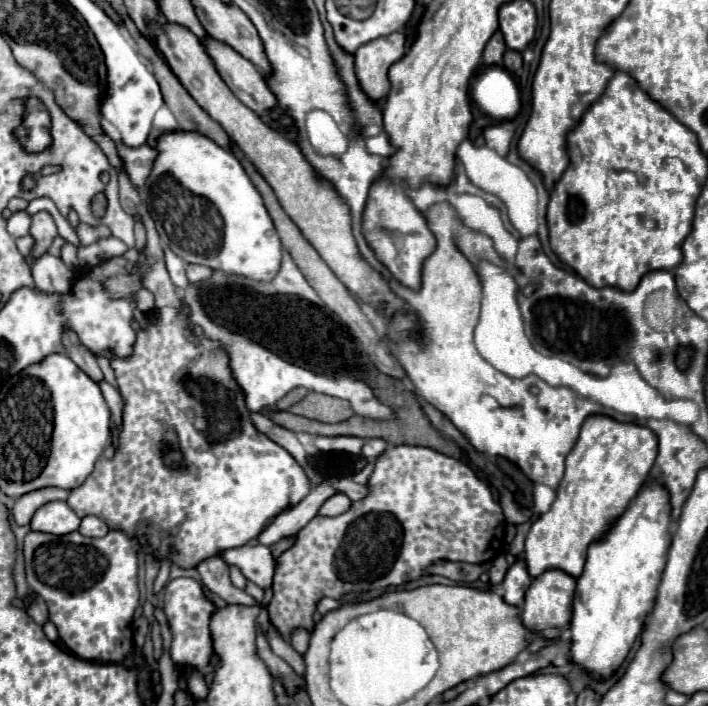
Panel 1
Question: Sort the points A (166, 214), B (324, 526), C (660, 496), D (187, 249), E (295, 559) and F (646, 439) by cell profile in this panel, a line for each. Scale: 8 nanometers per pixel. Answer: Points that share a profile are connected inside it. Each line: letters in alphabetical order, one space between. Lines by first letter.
A D
B E
C
F

